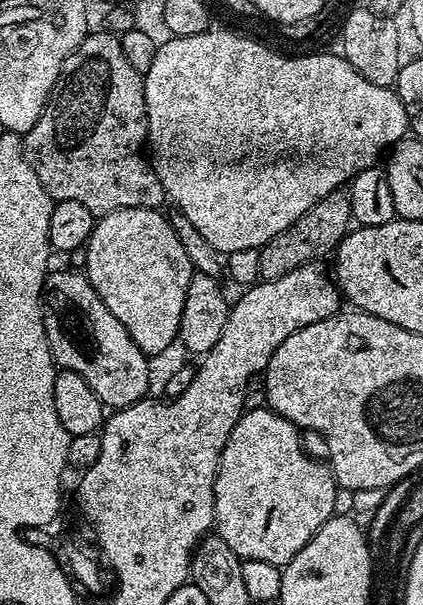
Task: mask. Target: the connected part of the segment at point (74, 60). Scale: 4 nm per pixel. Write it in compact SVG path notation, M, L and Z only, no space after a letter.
M99 29L89 33L81 45L61 65L59 80L43 107L41 117L33 129L22 136L23 155L29 161L37 181L55 201L77 201L96 217L120 211L126 207L162 208L165 192L155 175L154 166L144 154L147 143L147 114L143 75L129 65L121 50L119 35Z

